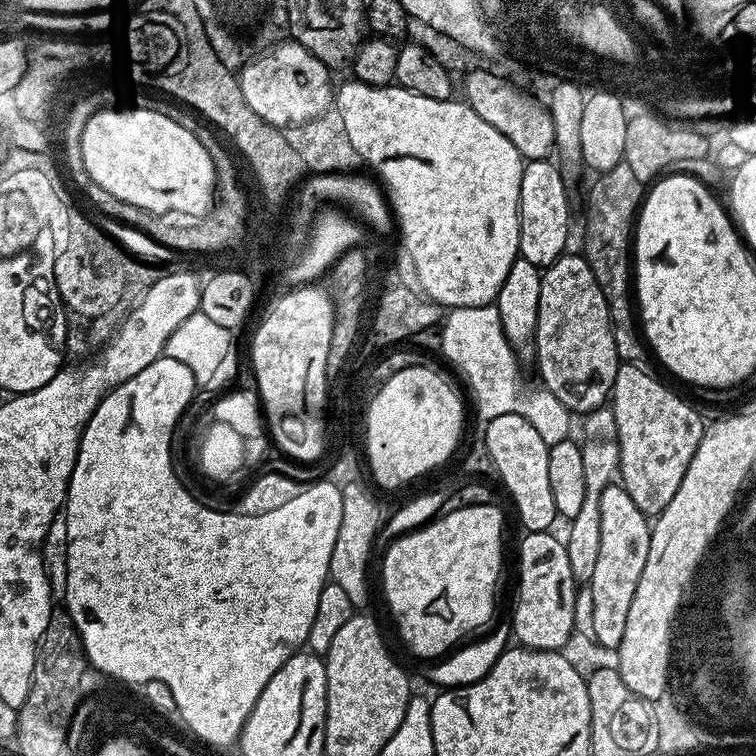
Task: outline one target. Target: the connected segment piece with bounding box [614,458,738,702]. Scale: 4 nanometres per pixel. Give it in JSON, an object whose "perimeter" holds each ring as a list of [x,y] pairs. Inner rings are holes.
{"perimeter":[[[690,458],[690,466],[686,466],[686,474],[674,498],[666,505],[659,516],[651,521],[650,551],[646,553],[646,567],[642,569],[642,578],[638,578],[638,586],[634,590],[634,599],[630,602],[630,611],[626,617],[626,630],[622,634],[622,642],[614,650],[614,667],[620,673],[622,682],[633,692],[649,702],[658,701],[668,691],[668,667],[672,664],[672,627],[676,624],[676,615],[680,612],[680,603],[712,544],[712,539],[720,532],[724,519],[734,512],[738,502],[730,502],[730,498],[706,498],[708,484],[696,482],[696,462]]]}

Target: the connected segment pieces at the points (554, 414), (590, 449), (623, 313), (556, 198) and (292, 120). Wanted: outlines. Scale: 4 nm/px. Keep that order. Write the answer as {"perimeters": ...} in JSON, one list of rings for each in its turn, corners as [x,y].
{"perimeters":[[[[495,303],[451,309],[439,325],[439,332],[440,348],[444,351],[445,358],[456,367],[457,374],[464,376],[468,383],[469,390],[473,392],[472,404],[481,416],[481,421],[493,420],[501,414],[518,414],[522,418],[535,421],[536,415],[544,408],[542,431],[545,442],[551,446],[569,439],[571,432],[568,431],[572,428],[573,413],[562,406],[562,402],[558,402],[554,394],[543,390],[528,392],[523,378],[520,377],[521,361],[502,330]]],[[[605,406],[587,413],[584,420],[584,440],[582,450],[582,467],[586,473],[586,499],[578,514],[571,517],[568,536],[564,540],[566,554],[570,557],[570,570],[578,582],[590,582],[594,578],[594,565],[598,563],[598,549],[602,542],[602,490],[610,486],[620,470],[620,443],[616,441],[616,423],[611,407]]],[[[624,163],[614,166],[614,170],[599,173],[595,179],[592,189],[588,192],[588,225],[584,228],[582,255],[594,270],[594,274],[598,278],[598,286],[602,286],[602,294],[606,298],[612,319],[614,346],[618,350],[621,361],[639,368],[651,369],[654,360],[650,355],[647,343],[642,339],[642,332],[638,327],[638,316],[634,311],[634,296],[630,291],[634,284],[634,268],[630,263],[630,249],[634,244],[634,225],[638,219],[640,206],[644,203],[646,186],[642,182],[638,182],[638,177],[631,172],[630,166],[626,166]]],[[[551,159],[529,160],[522,170],[520,187],[519,259],[534,262],[541,270],[565,255],[568,244],[568,188],[564,173]]],[[[284,40],[268,52],[245,64],[239,71],[238,79],[246,104],[266,123],[279,128],[308,123],[331,109],[334,102],[334,83],[330,80],[331,71],[309,50],[293,40]]]]}

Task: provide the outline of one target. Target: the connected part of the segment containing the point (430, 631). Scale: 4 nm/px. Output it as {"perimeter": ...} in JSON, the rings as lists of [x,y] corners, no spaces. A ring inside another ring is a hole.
{"perimeter":[[[493,502],[486,505],[466,506],[462,510],[454,510],[454,514],[440,514],[427,524],[421,525],[402,536],[391,541],[384,551],[384,600],[396,619],[396,628],[404,639],[404,644],[416,656],[434,656],[440,658],[451,653],[463,641],[467,632],[480,628],[492,616],[496,608],[496,583],[500,580],[500,551],[504,548],[504,516],[500,513],[499,503]]]}

